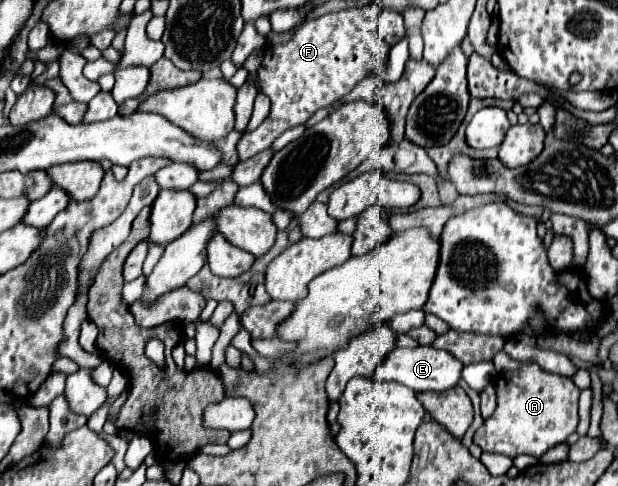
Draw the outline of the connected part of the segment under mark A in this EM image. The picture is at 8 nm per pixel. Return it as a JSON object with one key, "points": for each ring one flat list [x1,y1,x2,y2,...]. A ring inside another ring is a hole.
{"points":[[533,364,499,374,493,384,497,392,497,408,493,416,487,418,473,434,473,444,477,444,483,452,505,454,509,458,519,454,541,458,547,450,565,442,565,438,575,432,579,422,579,388,573,380,549,374]]}

